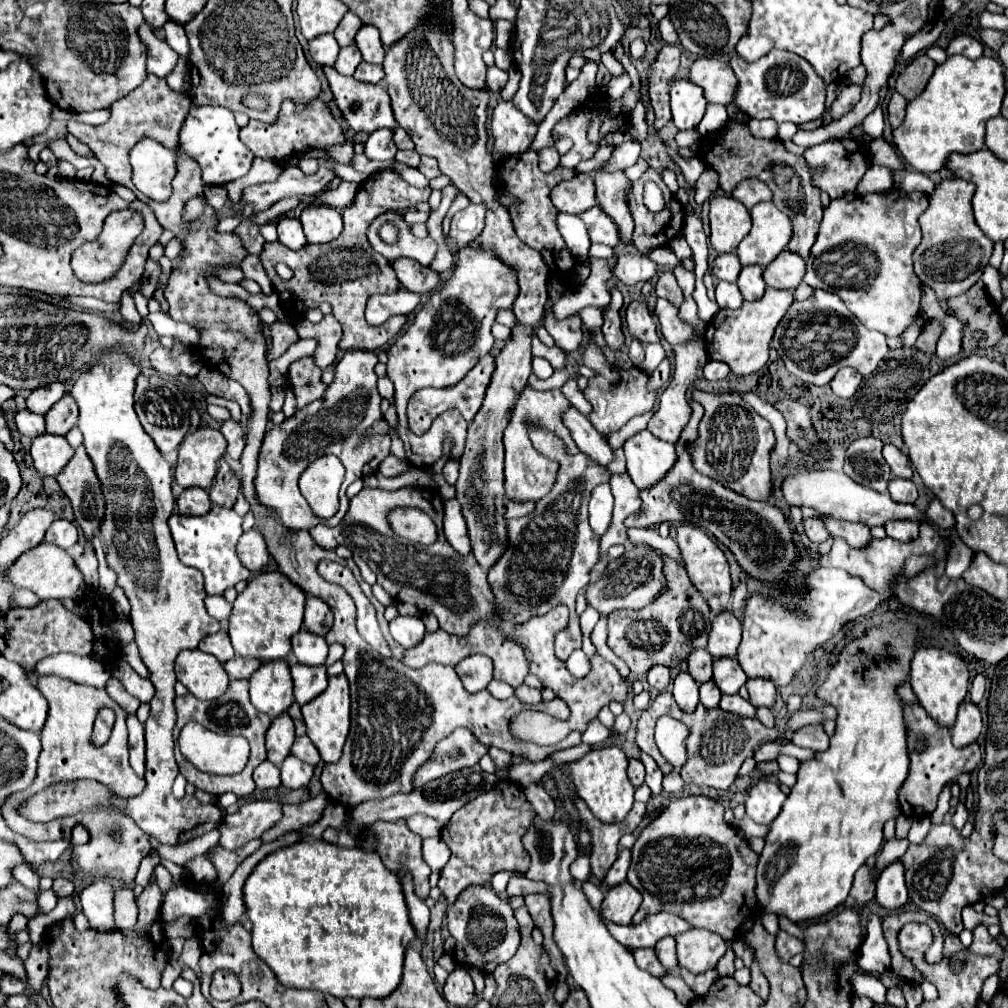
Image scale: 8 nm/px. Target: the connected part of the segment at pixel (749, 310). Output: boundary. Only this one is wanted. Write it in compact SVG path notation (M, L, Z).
M767 288L761 300L743 302L743 308L739 310L719 310L705 330L705 344L709 358L725 362L737 376L757 372L769 358L769 342L773 338L775 326L779 324L791 302L793 292Z

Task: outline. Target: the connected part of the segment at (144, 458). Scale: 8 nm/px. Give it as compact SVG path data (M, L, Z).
M111 348L101 356L99 362L91 364L87 370L81 370L75 376L69 394L75 398L75 402L79 406L77 426L83 432L83 446L95 464L95 472L103 484L103 494L107 500L107 510L105 510L105 518L101 524L101 536L109 544L107 546L107 562L117 572L117 576L119 576L117 584L125 590L125 594L131 602L129 618L131 618L131 624L135 630L135 642L139 646L141 660L149 668L149 680L153 682L153 686L157 690L151 700L151 716L145 722L145 740L147 740L145 782L147 782L147 786L139 796L135 796L131 800L117 800L117 798L111 798L111 794L107 794L107 790L101 784L91 782L91 780L53 784L51 788L45 788L43 792L39 792L31 800L27 800L21 806L21 814L29 820L35 820L35 822L47 822L47 820L55 820L61 816L77 814L79 810L93 810L97 806L109 808L109 802L113 802L115 808L129 814L141 830L145 830L153 838L157 838L161 844L175 846L175 844L183 842L181 832L187 832L187 830L195 828L197 824L203 824L205 820L207 820L207 830L219 826L219 810L213 804L203 806L195 796L187 796L185 800L179 802L171 794L171 786L179 774L177 762L173 758L172 732L175 720L177 720L175 704L173 704L177 678L175 678L173 664L175 664L175 658L181 650L197 648L197 644L203 636L219 632L219 622L213 620L203 606L203 598L207 596L203 590L203 574L197 568L183 566L177 552L175 552L175 544L171 540L171 532L167 526L167 520L169 520L173 506L175 506L175 498L171 494L171 464L161 456L161 452L157 450L153 440L145 434L145 430L139 424L137 414L133 410L133 390L135 390L137 376L139 376L139 366L135 362L135 356L123 348Z

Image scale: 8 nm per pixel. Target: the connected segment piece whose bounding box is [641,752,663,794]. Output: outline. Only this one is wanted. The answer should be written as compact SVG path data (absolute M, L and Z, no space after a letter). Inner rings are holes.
M641 752L641 762L643 762L645 768L647 768L645 784L651 788L653 794L659 794L659 792L661 792L661 780L663 780L663 774L659 772L659 766L657 766L655 760L651 760L651 756L647 756L645 752Z

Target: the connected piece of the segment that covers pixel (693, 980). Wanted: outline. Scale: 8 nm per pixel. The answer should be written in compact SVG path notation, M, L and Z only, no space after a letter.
M681 968L679 970L679 976L685 980L685 984L695 992L695 996L705 996L711 988L711 984L715 982L717 978L717 972L715 970L709 970L709 972L703 972L703 974L691 974L689 970Z

